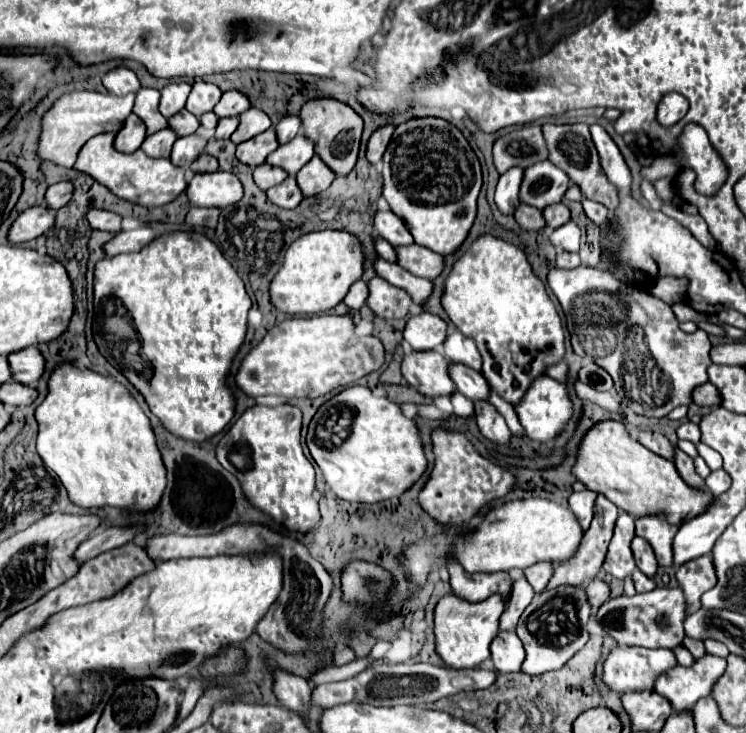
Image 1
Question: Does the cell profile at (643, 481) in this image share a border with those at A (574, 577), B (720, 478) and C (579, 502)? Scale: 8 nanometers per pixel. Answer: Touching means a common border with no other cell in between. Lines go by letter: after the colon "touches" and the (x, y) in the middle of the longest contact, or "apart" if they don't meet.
A: touches (609, 500)
B: touches (710, 492)
C: touches (592, 490)

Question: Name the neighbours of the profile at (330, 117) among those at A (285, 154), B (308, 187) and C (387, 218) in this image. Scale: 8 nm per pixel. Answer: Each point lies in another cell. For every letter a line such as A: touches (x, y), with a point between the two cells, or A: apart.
A: touches (310, 140)
B: touches (326, 163)
C: apart

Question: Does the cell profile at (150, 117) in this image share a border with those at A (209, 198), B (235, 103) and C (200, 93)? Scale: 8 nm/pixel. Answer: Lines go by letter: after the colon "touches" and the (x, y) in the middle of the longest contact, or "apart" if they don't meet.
A: apart
B: apart
C: apart

